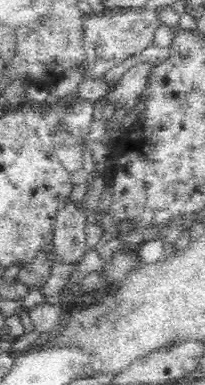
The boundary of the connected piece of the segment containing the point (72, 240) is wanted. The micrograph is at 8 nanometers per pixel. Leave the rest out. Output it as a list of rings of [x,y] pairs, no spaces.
[[[67,199],[57,214],[50,245],[57,263],[78,264],[82,260],[87,247],[85,223],[83,210]]]

